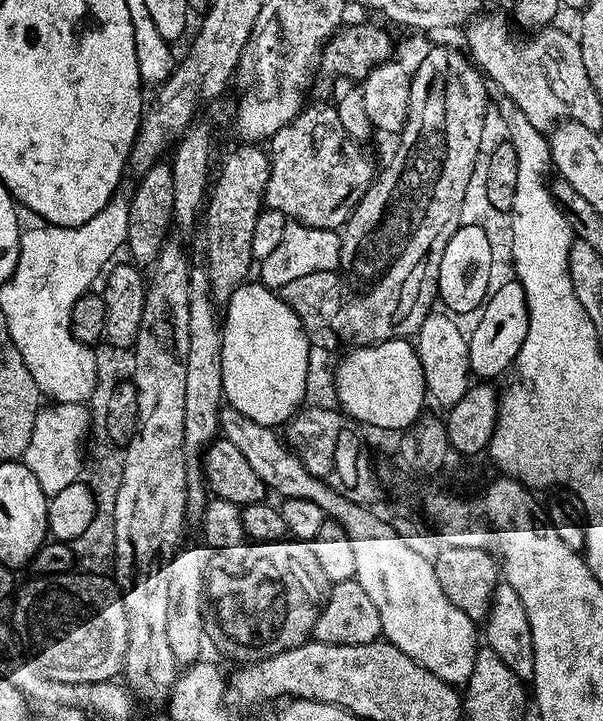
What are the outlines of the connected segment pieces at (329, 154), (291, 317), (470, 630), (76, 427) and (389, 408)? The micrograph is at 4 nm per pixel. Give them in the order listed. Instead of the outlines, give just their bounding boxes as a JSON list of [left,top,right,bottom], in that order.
[[263,104,374,229],[220,282,312,428],[374,554,478,684],[22,403,90,497],[334,337,426,432]]

